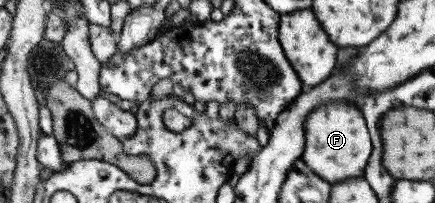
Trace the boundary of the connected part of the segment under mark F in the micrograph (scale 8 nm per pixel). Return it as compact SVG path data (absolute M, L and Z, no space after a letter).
M332 100L313 107L302 126L304 147L301 160L313 174L329 184L351 177L363 177L364 166L371 152L371 141L359 108Z

